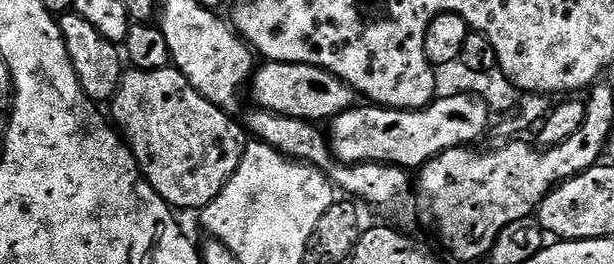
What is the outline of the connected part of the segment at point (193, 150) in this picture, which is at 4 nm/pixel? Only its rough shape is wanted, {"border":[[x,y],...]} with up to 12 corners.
{"border":[[127,69],[108,110],[147,184],[200,212],[242,159],[176,69]]}

